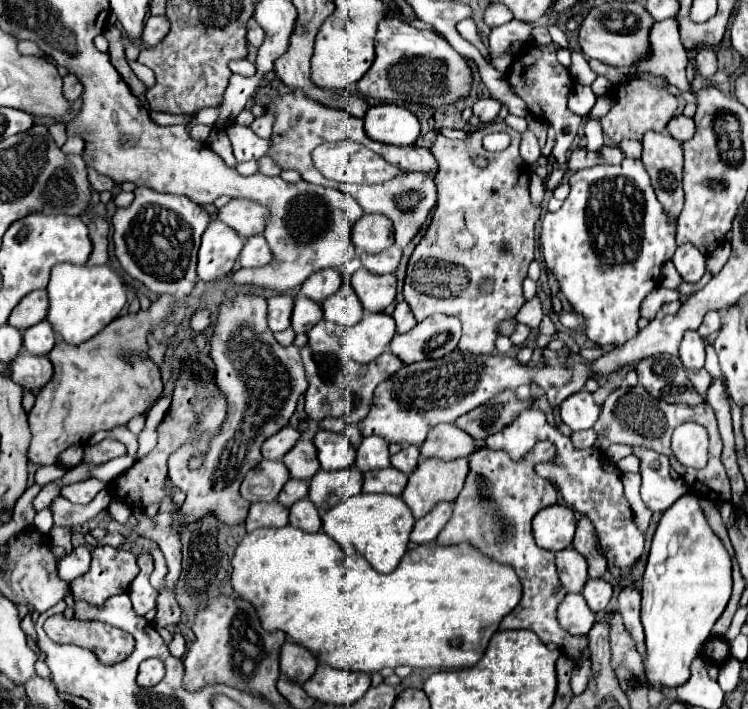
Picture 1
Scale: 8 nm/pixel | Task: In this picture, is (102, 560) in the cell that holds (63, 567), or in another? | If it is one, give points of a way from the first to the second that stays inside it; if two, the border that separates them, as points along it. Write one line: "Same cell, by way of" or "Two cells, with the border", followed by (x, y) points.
Two cells, with the border (68, 584), (73, 579), (89, 571), (92, 561), (91, 548)

